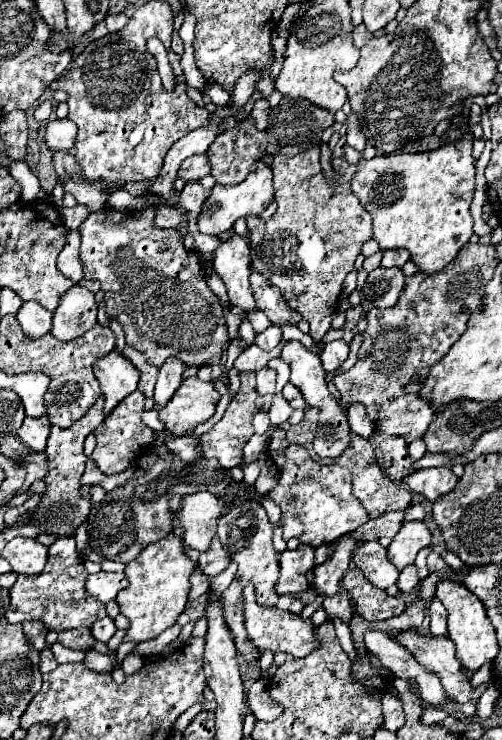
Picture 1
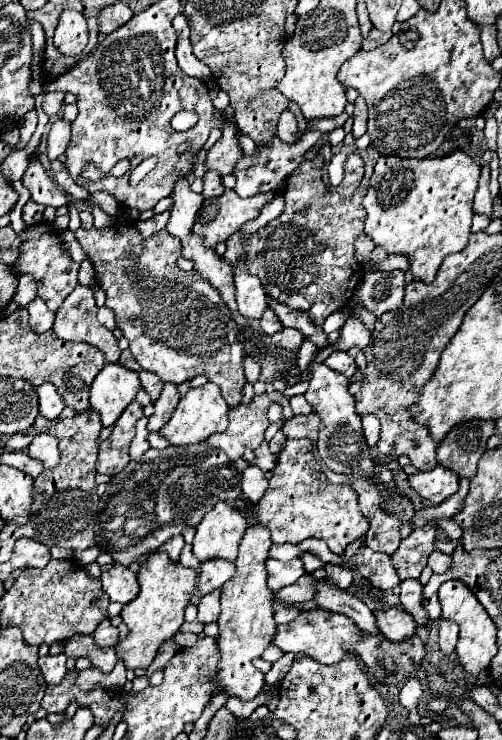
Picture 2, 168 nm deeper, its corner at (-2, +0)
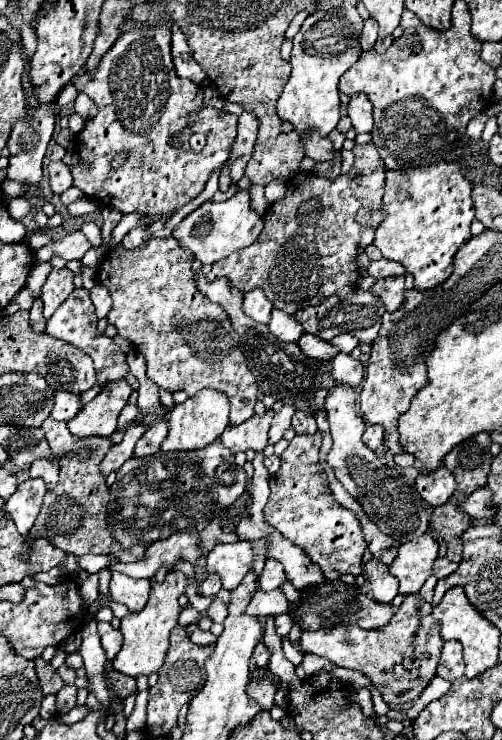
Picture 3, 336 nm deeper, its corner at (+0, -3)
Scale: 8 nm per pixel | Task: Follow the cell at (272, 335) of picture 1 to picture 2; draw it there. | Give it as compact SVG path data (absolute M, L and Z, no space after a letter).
M285 328L283 332L273 334L273 340L275 340L275 344L279 344L279 346L283 346L287 350L299 350L303 340L305 340L305 336L295 328Z

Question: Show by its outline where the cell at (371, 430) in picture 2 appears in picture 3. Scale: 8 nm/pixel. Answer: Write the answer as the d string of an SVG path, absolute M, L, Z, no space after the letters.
M367 425L365 433L363 433L363 443L371 451L375 451L383 443L383 429L381 429L381 425Z

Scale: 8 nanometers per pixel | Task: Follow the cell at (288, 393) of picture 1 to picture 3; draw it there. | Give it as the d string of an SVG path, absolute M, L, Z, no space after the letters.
M297 411L293 415L293 429L297 433L317 433L317 425L315 425L315 417L311 417L307 411Z

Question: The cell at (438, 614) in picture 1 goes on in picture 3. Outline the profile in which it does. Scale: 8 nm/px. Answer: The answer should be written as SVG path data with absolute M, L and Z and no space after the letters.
M445 641L441 659L439 659L439 667L437 667L437 675L447 681L455 681L463 677L463 657L461 657L459 641Z

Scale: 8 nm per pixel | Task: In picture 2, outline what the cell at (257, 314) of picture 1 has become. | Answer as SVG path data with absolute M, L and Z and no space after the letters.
M267 308L265 314L263 314L263 318L261 318L261 328L265 330L265 334L275 334L275 332L283 330L283 324L275 316L275 312L271 308Z

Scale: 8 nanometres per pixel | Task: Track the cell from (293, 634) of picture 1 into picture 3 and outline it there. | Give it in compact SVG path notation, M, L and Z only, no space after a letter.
M407 595L399 607L399 613L383 629L369 631L361 627L325 627L317 631L303 631L299 649L315 653L333 661L339 667L361 671L381 691L389 705L407 705L427 687L435 675L435 667L441 655L439 625L431 621L431 605L421 595Z

